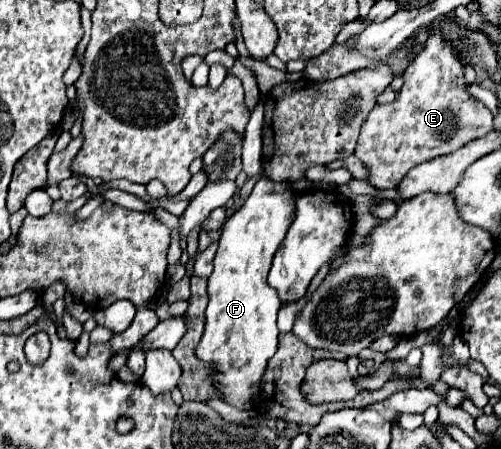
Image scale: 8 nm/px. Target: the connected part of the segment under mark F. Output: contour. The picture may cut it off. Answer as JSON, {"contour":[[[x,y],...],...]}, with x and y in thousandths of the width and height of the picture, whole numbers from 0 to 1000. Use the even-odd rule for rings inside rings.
{"contour":[[[531,394],[515,399],[487,457],[447,497],[427,572],[427,604],[415,621],[419,675],[391,791],[403,804],[427,808],[427,844],[447,875],[447,893],[475,911],[499,911],[503,880],[515,875],[519,840],[555,768],[551,702],[563,675],[555,648],[535,635],[531,617],[543,572],[591,474],[595,430],[583,412],[583,403],[551,408]]]}

